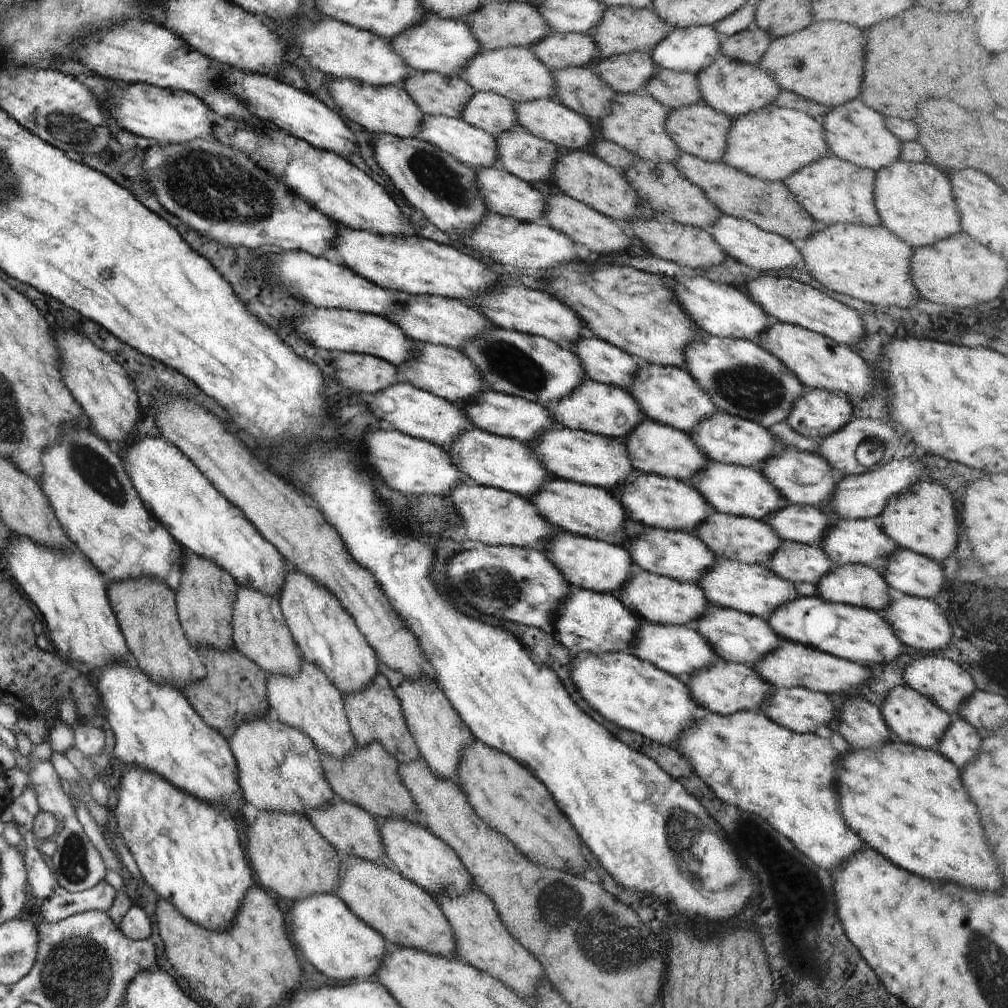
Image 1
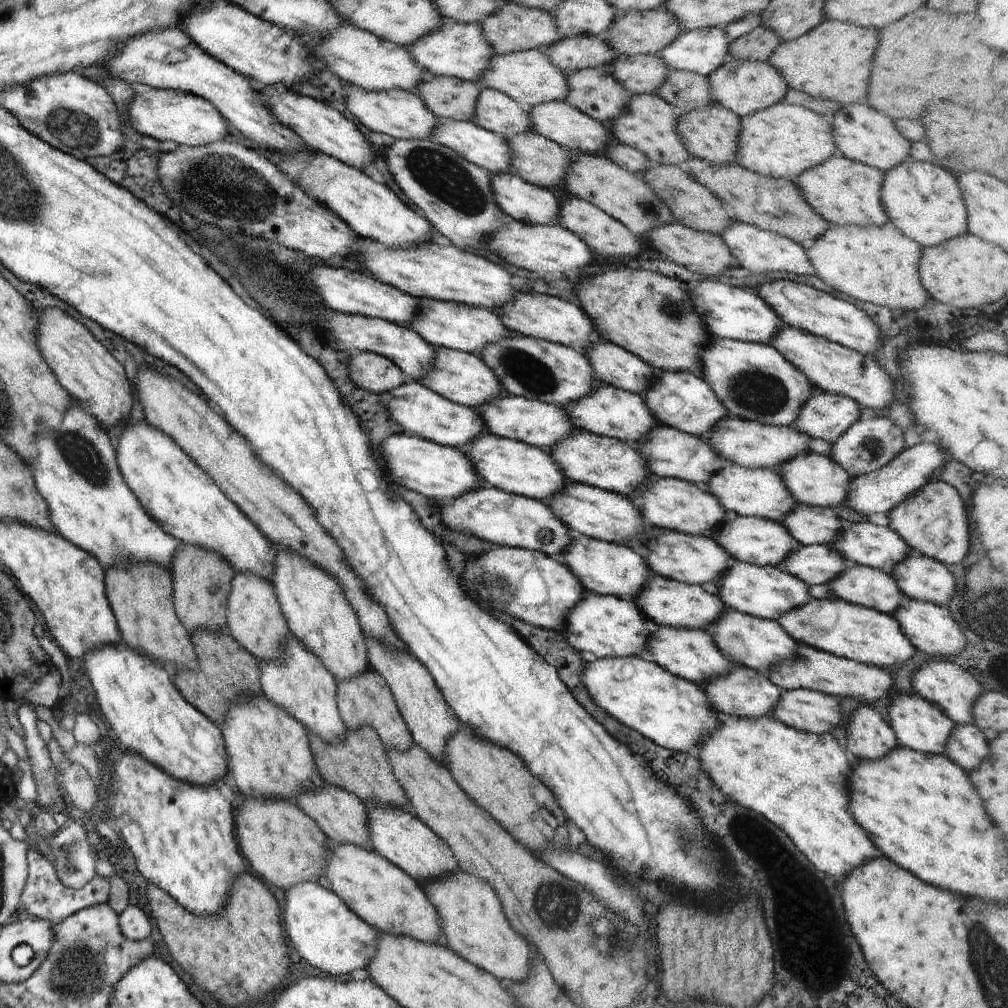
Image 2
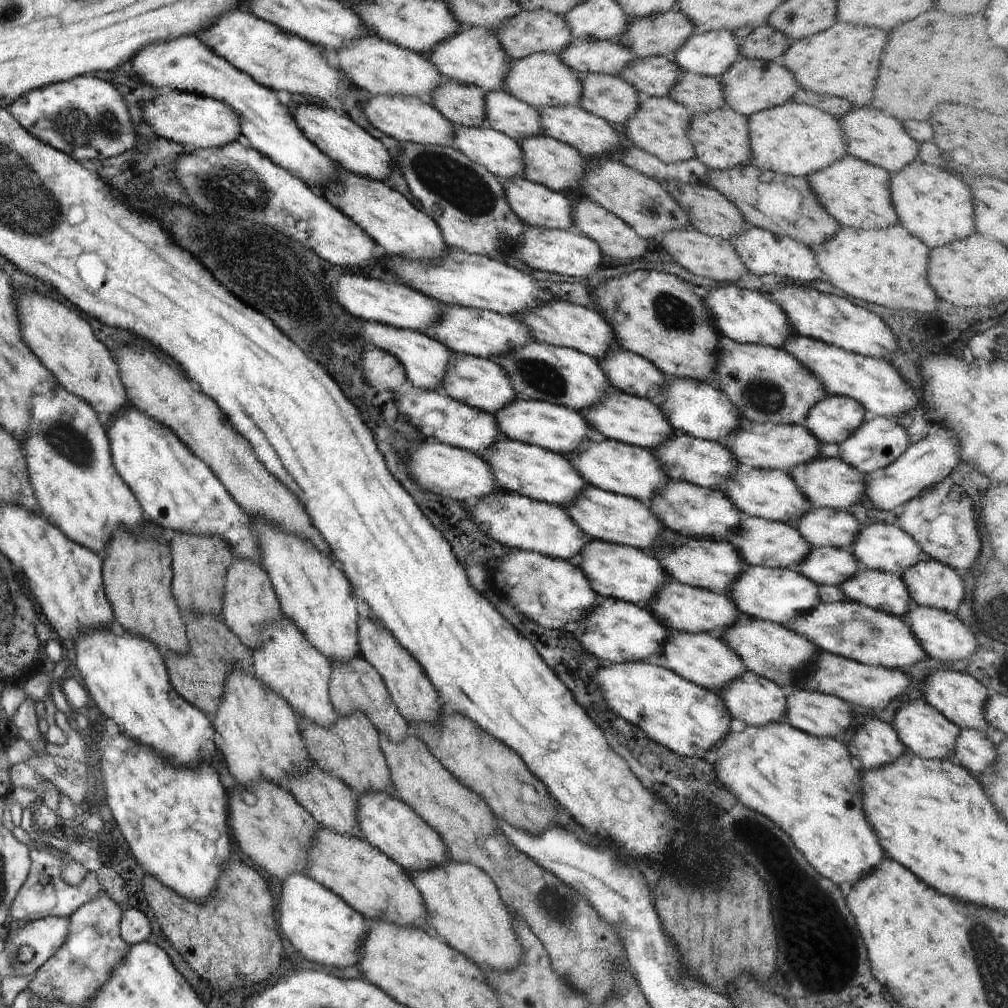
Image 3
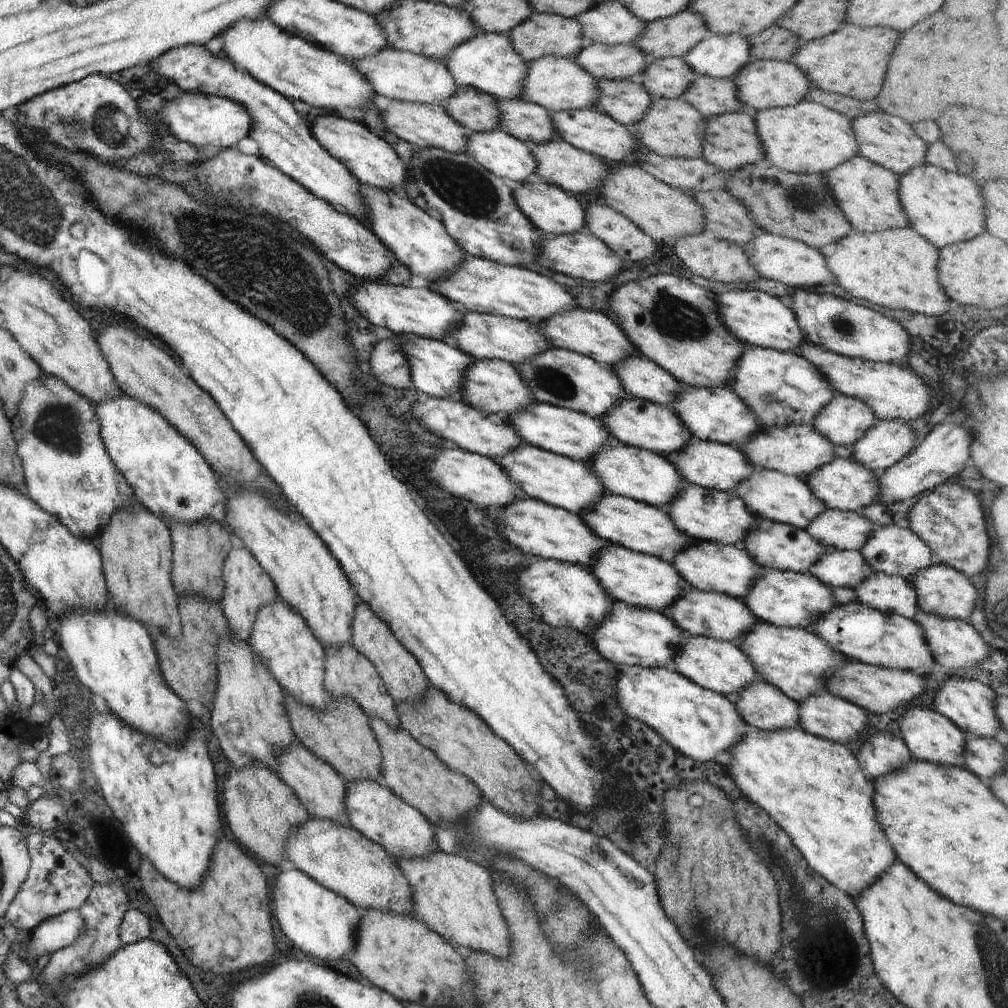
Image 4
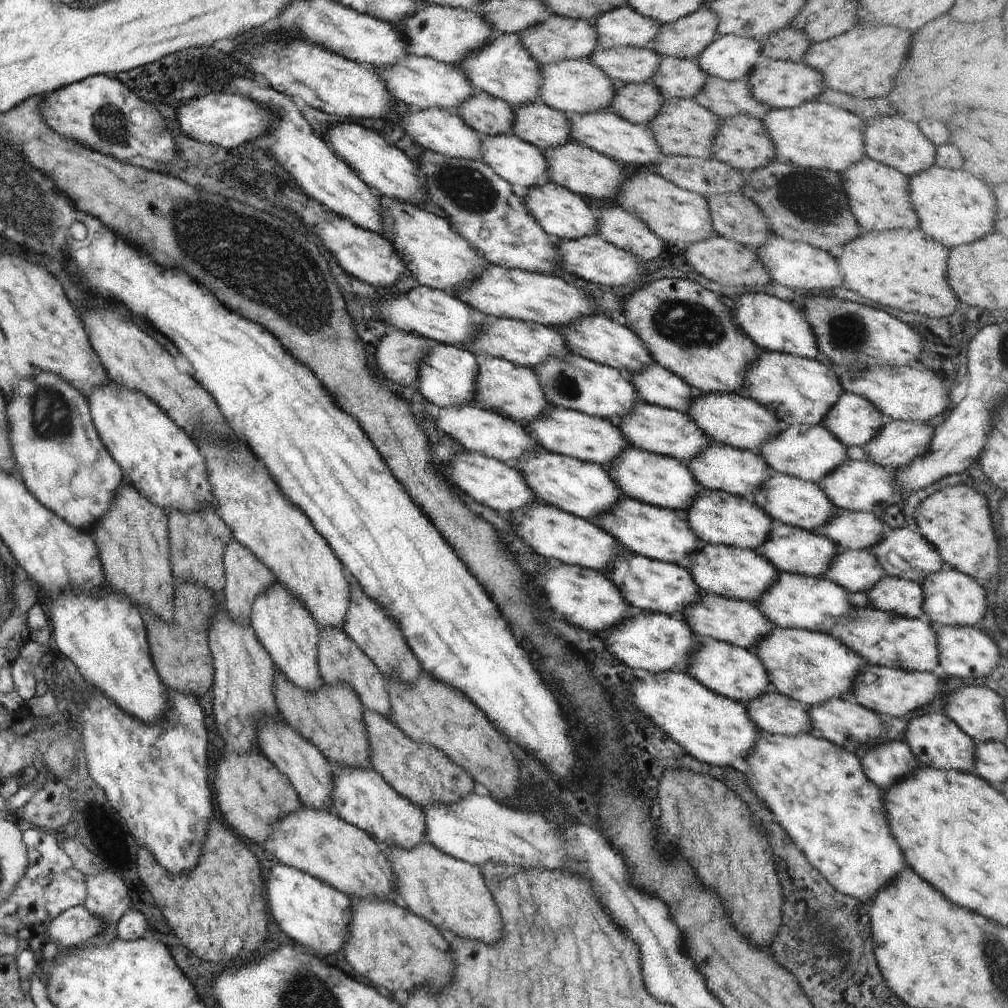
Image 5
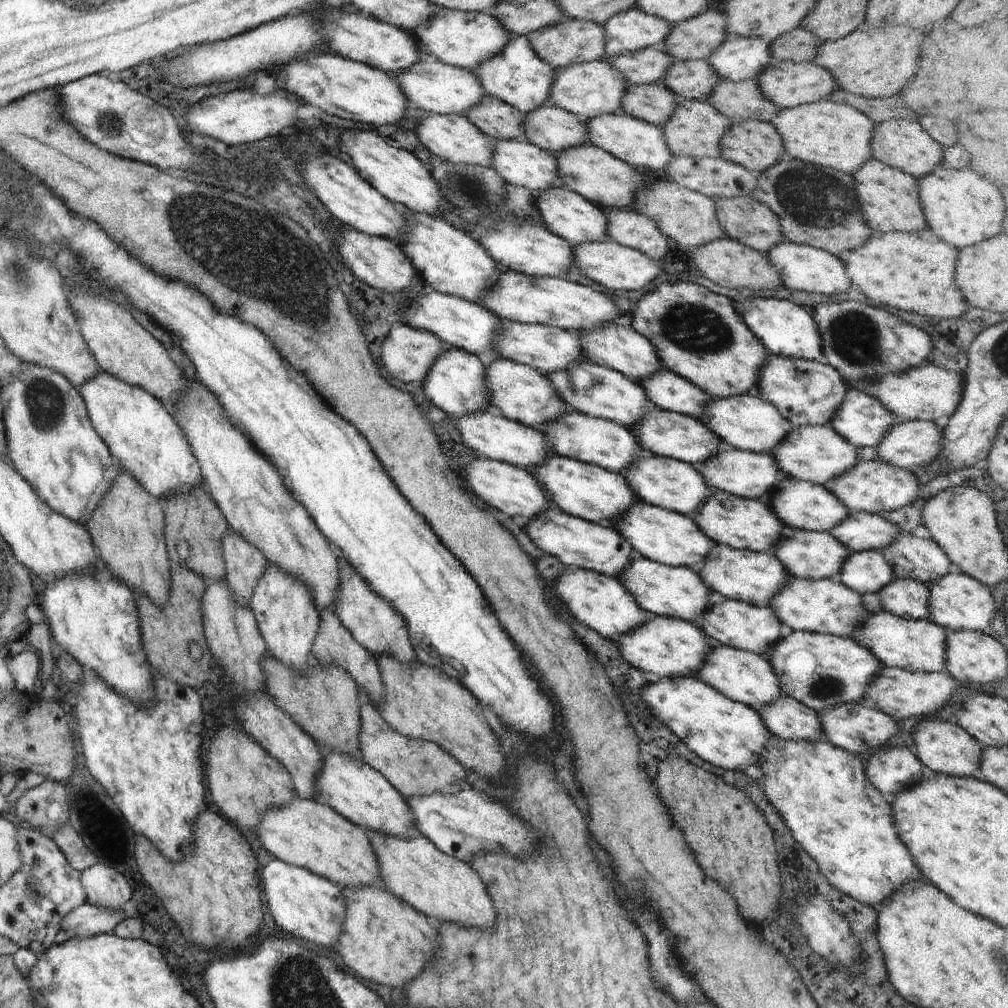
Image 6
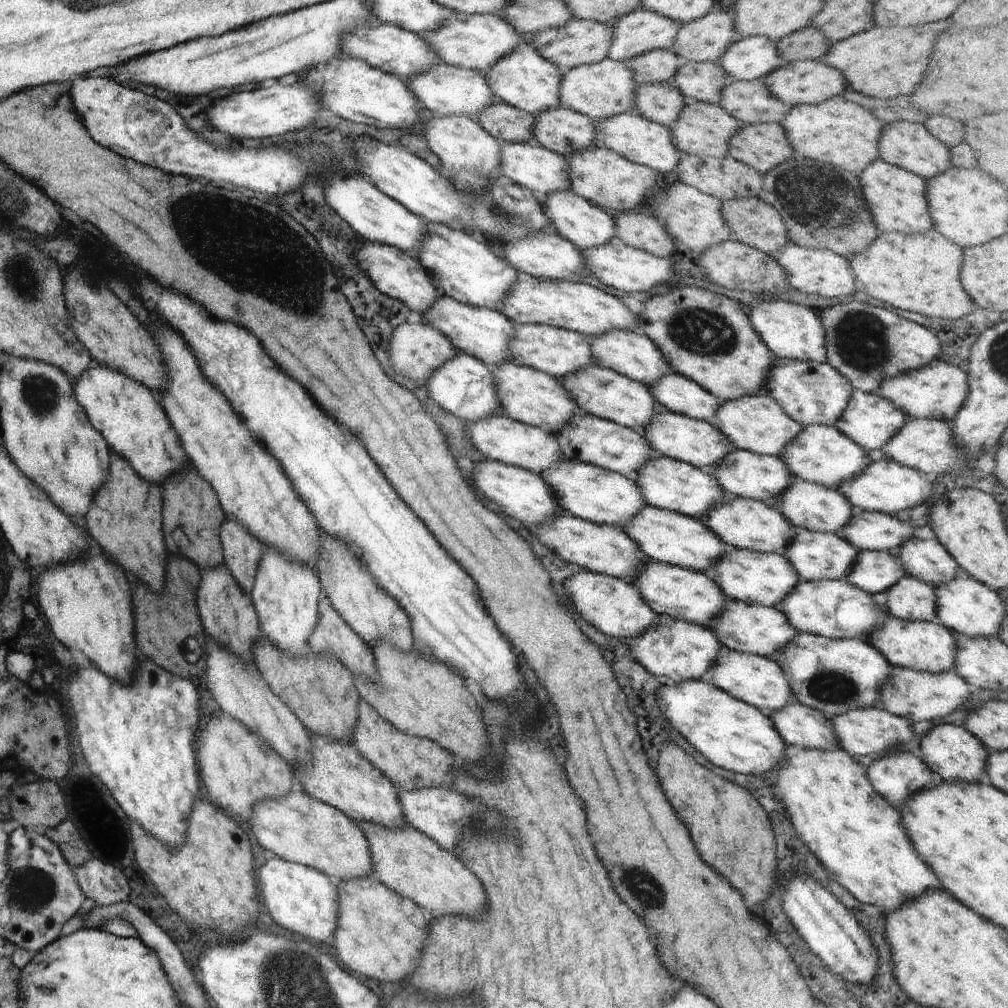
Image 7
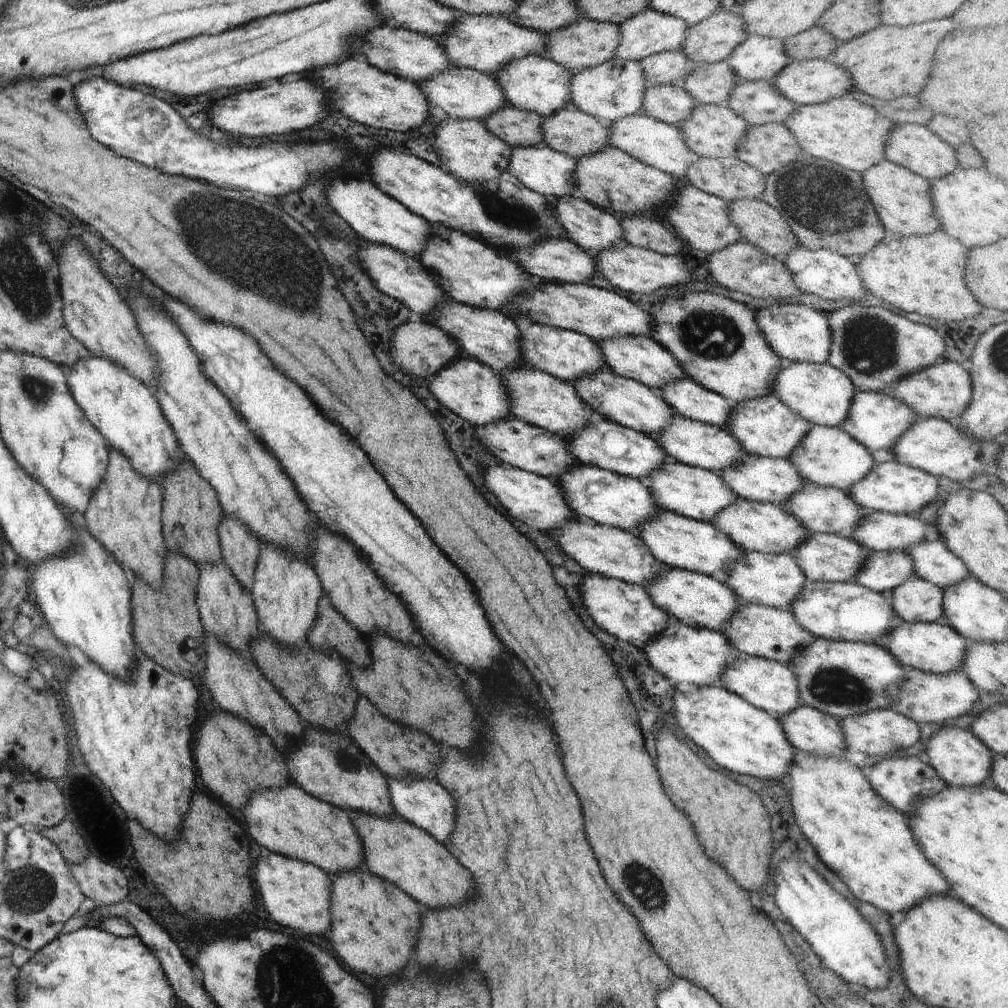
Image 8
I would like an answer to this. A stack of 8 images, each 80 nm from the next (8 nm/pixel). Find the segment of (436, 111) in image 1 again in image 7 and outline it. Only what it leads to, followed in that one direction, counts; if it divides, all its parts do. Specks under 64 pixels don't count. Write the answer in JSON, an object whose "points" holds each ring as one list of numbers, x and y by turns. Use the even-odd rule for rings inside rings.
{"points":[[494,100,476,116,480,126,502,143,528,143,533,141,533,126,536,116]]}

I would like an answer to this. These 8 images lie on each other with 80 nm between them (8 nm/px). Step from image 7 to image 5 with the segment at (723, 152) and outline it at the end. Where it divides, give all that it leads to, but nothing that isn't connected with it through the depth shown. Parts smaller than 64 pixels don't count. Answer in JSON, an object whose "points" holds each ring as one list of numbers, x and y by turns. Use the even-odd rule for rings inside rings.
{"points":[[672,97,665,99,662,110,658,112,658,116,654,116,648,128,652,130,654,140,658,148,662,150,662,155,712,159,714,136,718,132,721,120,714,112,706,110,702,104,697,104,693,99]]}

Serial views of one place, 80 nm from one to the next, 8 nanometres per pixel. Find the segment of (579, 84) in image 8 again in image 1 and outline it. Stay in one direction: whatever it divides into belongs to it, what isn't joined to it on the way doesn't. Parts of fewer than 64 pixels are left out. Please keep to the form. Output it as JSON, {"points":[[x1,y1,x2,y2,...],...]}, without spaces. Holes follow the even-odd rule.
{"points":[[504,47,496,50,480,49,465,62,459,76,474,90,495,92,514,104,532,99,554,98,554,81,552,71,528,47]]}

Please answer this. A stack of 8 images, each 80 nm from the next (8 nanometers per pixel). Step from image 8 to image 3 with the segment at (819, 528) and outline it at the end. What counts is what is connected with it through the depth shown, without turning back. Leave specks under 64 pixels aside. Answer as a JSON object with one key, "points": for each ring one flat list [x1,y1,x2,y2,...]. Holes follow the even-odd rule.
{"points":[[738,465,730,478,722,484,721,490,744,516,759,517,773,522,790,524,794,527,808,510,814,508,810,504,810,500,798,490,792,476,782,470,756,469]]}

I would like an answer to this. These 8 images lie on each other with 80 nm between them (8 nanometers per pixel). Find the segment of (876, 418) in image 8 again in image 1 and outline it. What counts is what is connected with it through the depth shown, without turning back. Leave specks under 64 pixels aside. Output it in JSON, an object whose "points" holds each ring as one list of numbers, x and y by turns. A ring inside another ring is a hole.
{"points":[[804,385,785,421,798,434,819,441,838,432,858,414,846,395]]}

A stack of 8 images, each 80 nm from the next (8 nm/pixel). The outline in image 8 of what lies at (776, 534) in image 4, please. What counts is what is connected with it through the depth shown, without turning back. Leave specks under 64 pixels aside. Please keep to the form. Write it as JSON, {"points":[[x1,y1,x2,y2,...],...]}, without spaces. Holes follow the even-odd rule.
{"points":[[807,532,805,539,793,550,792,556,796,559,807,581,850,582,861,570,870,552,872,551,848,537,832,533]]}

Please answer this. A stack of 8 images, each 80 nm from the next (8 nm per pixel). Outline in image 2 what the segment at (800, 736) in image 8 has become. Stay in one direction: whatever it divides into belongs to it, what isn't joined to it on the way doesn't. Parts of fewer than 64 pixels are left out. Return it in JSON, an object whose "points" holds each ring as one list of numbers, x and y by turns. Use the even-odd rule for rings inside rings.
{"points":[[734,665,726,676,720,676,720,678,716,676,714,680,708,680,705,685,700,686,718,713,734,716,734,718,758,720,762,716,771,716,774,706,782,696,782,690,770,682,767,674,742,665]]}

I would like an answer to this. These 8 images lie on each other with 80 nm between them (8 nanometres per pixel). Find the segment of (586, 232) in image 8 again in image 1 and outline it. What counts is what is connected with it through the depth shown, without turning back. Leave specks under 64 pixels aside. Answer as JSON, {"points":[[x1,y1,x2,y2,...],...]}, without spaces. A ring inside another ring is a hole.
{"points":[[492,166,476,169,475,185,479,190,479,194,482,195,487,210,491,213,510,217,520,222,534,223,543,221,545,194,534,189,525,180,510,174,505,168]]}

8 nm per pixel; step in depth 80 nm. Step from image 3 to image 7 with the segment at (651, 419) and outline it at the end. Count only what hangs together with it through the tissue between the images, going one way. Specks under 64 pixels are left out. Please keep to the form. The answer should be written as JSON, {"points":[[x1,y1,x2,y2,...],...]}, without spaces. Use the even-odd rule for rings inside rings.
{"points":[[656,402,651,423,642,430,646,440,649,442,656,455,670,457,679,461,690,463,699,469,710,470,729,453,730,441,721,429,706,421,694,420,693,418,668,411]]}

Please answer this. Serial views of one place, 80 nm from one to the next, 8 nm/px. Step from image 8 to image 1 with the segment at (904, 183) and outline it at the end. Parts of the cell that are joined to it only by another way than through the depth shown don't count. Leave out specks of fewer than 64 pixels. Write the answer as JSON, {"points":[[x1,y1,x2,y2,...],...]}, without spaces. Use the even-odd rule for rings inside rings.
{"points":[[826,154,813,163,807,164,782,182,790,194,807,210,817,227,843,223,876,226,881,224,874,202,874,183,877,174,860,168,851,162]]}

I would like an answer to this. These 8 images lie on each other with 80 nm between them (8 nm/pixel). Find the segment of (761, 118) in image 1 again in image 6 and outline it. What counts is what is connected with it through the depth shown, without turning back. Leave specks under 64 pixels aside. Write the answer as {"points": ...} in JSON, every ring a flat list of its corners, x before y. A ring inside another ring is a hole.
{"points":[[831,99,816,103,802,104,793,108,782,109,771,124,782,136,787,158,796,158,802,162,834,168,845,174,858,172,872,157,872,138,875,123,858,108,839,104]]}

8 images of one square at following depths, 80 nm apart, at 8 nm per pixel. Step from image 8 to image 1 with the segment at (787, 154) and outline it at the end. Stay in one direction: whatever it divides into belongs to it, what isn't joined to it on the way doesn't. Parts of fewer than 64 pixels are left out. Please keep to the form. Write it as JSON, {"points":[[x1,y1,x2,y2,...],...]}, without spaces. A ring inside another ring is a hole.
{"points":[[706,103,691,104,680,107,679,110,669,110,665,129,680,153,688,153,705,161,720,162,727,147,727,132,731,128,731,122,732,118]]}

